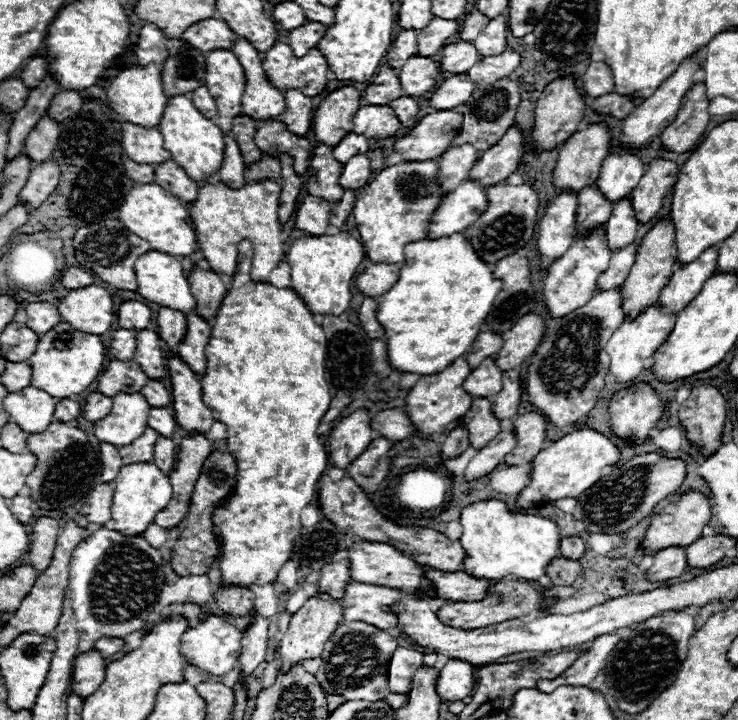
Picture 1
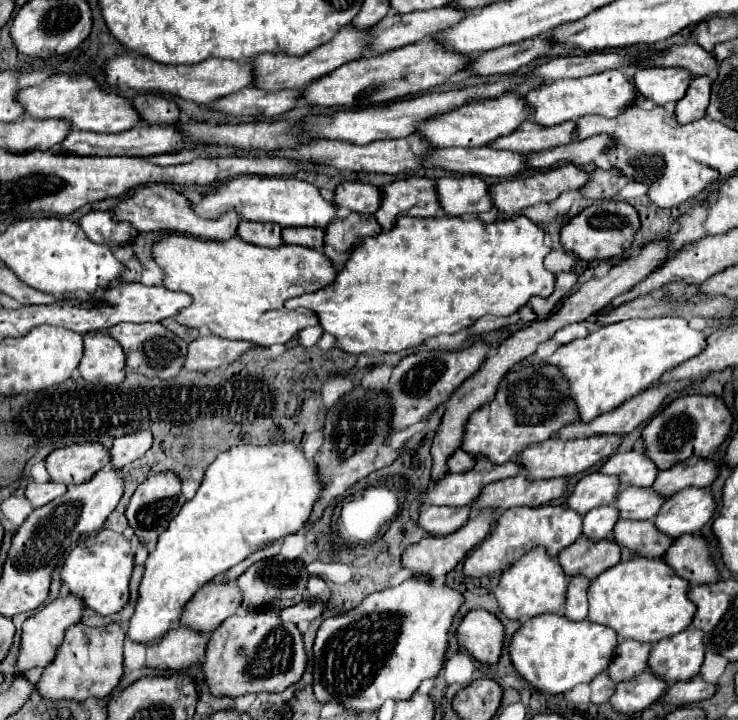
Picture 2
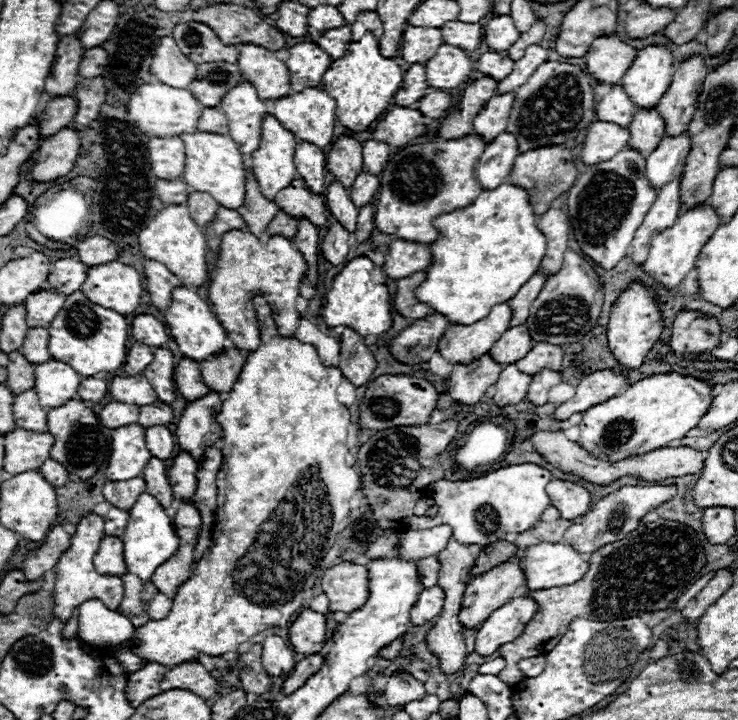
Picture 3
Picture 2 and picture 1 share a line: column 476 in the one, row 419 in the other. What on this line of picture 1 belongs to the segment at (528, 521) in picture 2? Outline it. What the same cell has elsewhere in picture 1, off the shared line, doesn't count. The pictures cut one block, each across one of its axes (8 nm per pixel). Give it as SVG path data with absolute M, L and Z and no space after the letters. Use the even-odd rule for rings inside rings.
M618 288L612 292L598 292L584 308L578 308L560 320L548 320L546 336L532 354L526 370L524 394L526 400L536 406L552 426L564 428L574 424L596 406L610 368L606 342L622 322L624 314L620 308Z

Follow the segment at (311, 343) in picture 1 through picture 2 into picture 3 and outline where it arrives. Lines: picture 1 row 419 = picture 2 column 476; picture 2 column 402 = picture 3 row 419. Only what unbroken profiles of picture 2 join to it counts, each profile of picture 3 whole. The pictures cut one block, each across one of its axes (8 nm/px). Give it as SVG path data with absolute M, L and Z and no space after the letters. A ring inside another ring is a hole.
M256 296L254 300L254 308L256 308L256 316L258 316L258 330L260 330L260 346L250 352L246 356L246 362L242 366L242 372L238 374L232 390L224 396L222 402L222 410L216 414L216 420L222 424L224 430L224 446L222 446L222 454L224 454L224 462L222 468L218 472L218 510L214 516L214 530L212 530L212 546L206 552L206 556L195 564L194 576L188 578L176 592L174 600L172 600L172 608L170 614L162 620L148 620L144 626L136 628L136 634L132 638L132 646L130 650L140 656L142 660L150 662L158 662L162 666L170 666L174 668L176 664L184 664L188 660L198 660L200 654L208 654L208 656L222 656L226 652L238 652L238 646L248 642L252 636L264 632L270 626L288 626L294 618L298 616L298 612L302 610L302 602L304 602L304 590L312 588L316 578L322 576L322 570L316 570L320 566L322 554L332 546L338 526L340 522L348 516L350 508L348 502L352 498L352 494L358 490L360 486L360 476L354 472L354 468L346 468L344 458L348 454L348 444L346 444L346 434L348 434L348 426L350 426L350 412L338 402L336 398L336 390L340 386L340 382L344 380L340 368L336 366L324 366L320 362L320 356L316 352L316 348L312 344L304 344L298 338L288 338L288 336L280 336L276 322L272 318L272 308L270 304L262 298Z

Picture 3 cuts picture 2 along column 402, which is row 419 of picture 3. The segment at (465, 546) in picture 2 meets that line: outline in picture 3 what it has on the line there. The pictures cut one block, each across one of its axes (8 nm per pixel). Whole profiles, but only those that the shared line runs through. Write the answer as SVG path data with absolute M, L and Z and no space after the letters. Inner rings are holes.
M600 370L580 380L572 400L564 402L552 414L554 420L568 420L574 412L586 412L592 404L600 404L612 396L618 396L626 386L624 376L614 376L612 370Z

